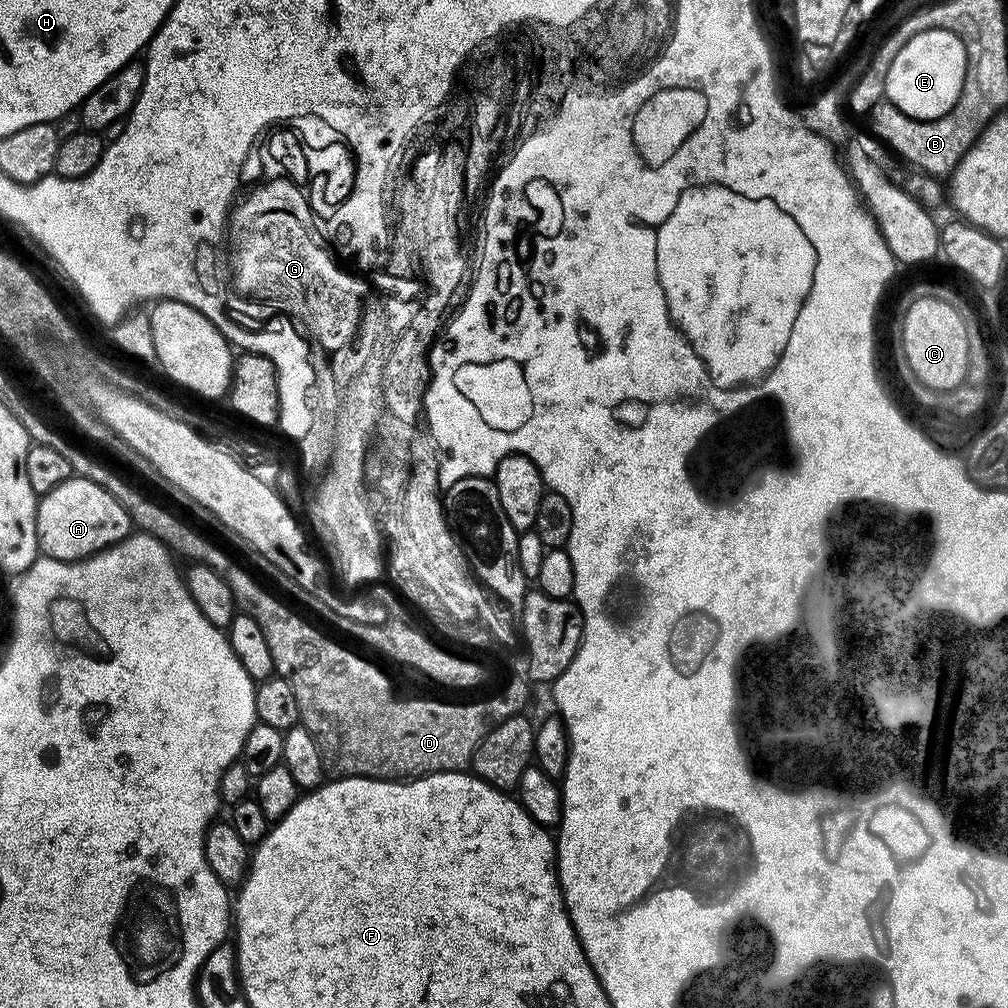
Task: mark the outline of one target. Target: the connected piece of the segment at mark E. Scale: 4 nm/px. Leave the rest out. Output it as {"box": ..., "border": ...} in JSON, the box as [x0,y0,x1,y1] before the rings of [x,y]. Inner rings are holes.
{"box":[884,28,966,118],"border":[[[945,28],[926,30],[910,38],[898,50],[886,74],[884,95],[898,110],[917,118],[944,116],[958,102],[962,82],[966,74],[966,50],[964,44]]]}

